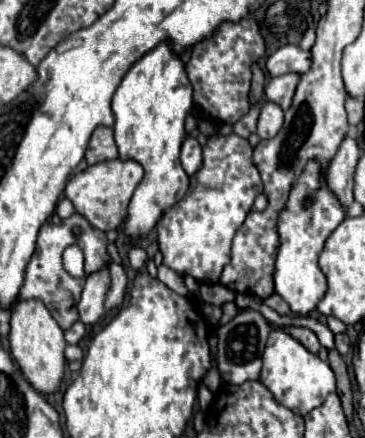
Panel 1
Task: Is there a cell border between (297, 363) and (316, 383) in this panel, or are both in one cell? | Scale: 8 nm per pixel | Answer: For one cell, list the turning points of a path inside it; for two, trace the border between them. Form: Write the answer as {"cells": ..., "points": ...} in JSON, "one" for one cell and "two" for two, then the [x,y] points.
{"cells":"one","points":[[299,381]]}

